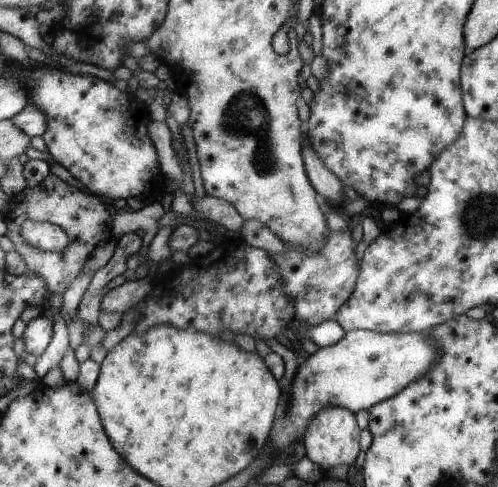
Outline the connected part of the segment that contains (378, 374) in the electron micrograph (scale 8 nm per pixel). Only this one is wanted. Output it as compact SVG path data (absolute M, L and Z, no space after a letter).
M367 329L352 330L334 346L319 348L310 356L303 355L288 388L284 408L281 408L280 416L276 416L276 424L267 441L275 448L273 463L276 462L280 452L298 442L302 436L304 437L312 416L316 416L322 408L342 406L354 413L371 408L396 396L416 380L424 378L424 374L430 372L432 364L436 364L436 356L440 356L440 344L436 344L436 340L432 340L430 336L422 334L422 331L378 333Z

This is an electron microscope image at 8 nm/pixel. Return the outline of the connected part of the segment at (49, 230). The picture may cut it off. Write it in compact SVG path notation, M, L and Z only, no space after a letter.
M28 220L23 224L20 234L30 246L36 246L38 250L62 251L71 243L60 226L48 222Z

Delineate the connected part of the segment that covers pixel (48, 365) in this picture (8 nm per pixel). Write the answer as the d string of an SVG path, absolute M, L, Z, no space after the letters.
M54 312L52 317L55 325L55 334L51 337L51 344L47 345L43 355L39 357L36 366L33 367L39 380L42 380L51 369L60 366L60 360L64 358L64 354L69 348L68 330L61 312Z

